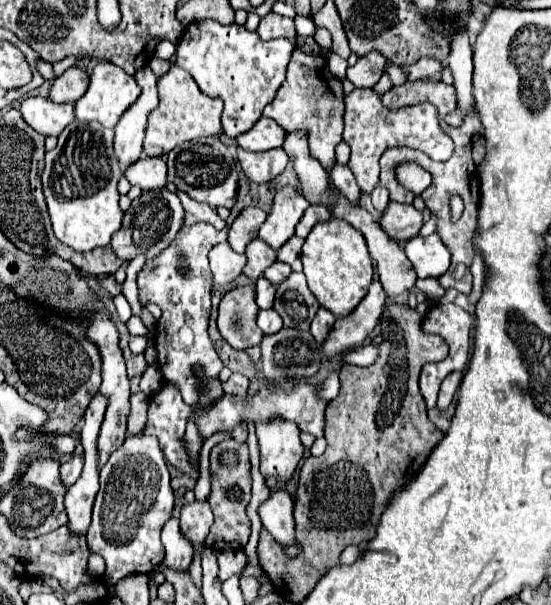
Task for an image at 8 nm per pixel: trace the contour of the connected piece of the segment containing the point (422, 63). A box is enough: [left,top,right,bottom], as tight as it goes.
[404,59,442,81]

